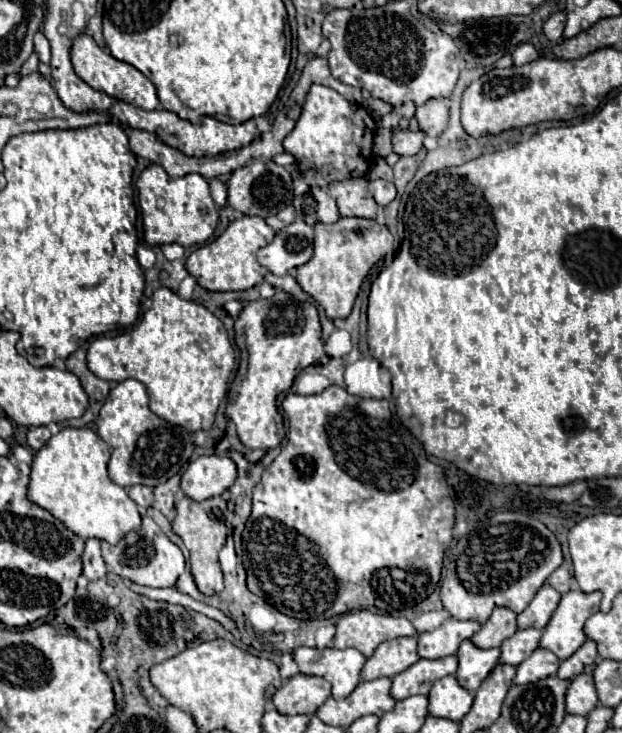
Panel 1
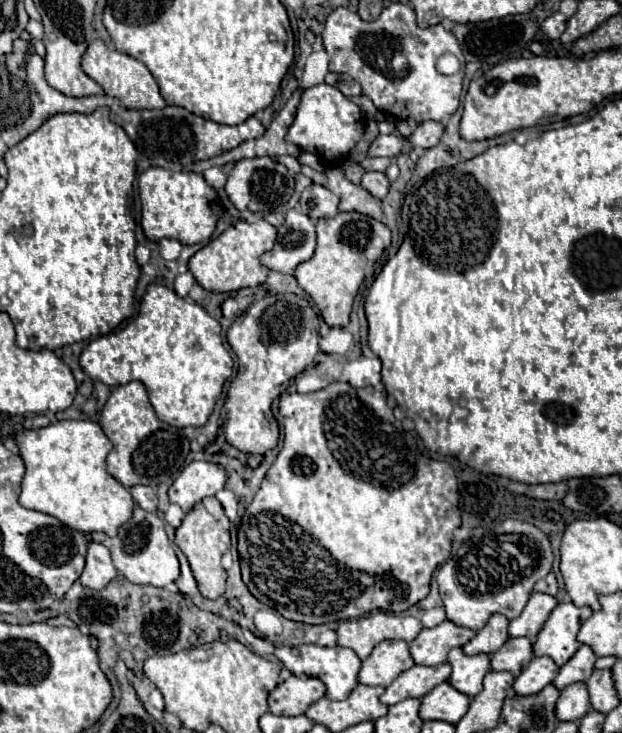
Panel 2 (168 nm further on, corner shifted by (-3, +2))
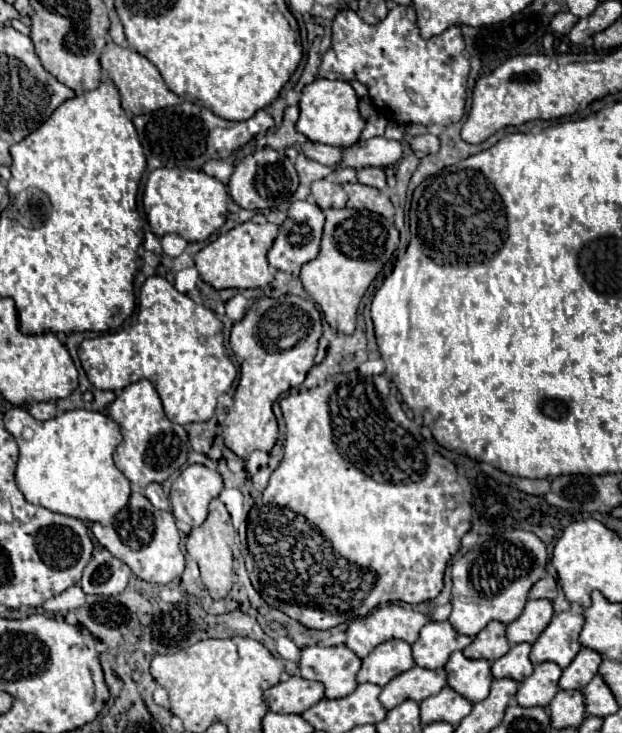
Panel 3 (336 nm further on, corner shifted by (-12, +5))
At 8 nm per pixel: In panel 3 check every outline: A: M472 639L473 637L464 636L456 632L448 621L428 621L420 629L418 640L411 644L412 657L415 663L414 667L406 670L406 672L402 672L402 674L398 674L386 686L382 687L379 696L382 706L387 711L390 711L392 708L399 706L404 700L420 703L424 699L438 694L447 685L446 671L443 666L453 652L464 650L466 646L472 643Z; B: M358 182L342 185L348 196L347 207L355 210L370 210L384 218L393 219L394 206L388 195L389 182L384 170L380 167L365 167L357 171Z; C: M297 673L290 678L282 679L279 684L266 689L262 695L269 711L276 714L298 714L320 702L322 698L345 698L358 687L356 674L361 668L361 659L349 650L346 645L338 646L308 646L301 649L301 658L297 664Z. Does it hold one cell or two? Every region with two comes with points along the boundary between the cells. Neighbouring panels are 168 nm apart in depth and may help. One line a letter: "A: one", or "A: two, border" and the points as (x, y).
A: two, border (414, 665), (428, 669), (443, 667)
B: two, border (358, 182), (373, 186), (387, 191)
C: two, border (296, 673), (306, 679), (318, 681), (324, 688), (323, 694), (325, 696)

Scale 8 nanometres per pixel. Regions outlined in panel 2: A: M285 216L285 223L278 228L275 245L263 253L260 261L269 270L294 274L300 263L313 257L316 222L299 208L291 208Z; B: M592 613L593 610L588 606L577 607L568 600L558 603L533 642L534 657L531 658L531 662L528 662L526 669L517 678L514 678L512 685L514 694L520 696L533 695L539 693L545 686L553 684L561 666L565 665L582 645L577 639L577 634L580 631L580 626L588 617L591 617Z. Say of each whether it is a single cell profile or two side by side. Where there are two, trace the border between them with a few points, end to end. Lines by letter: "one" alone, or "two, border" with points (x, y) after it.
A: one
B: two, border (534, 656), (548, 655), (560, 667)

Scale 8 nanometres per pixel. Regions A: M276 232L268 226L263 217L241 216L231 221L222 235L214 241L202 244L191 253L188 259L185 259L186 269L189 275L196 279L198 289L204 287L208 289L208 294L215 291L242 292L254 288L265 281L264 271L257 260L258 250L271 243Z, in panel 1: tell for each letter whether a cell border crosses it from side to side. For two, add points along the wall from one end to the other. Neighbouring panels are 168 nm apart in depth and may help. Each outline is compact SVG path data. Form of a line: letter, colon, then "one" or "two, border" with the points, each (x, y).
A: one

